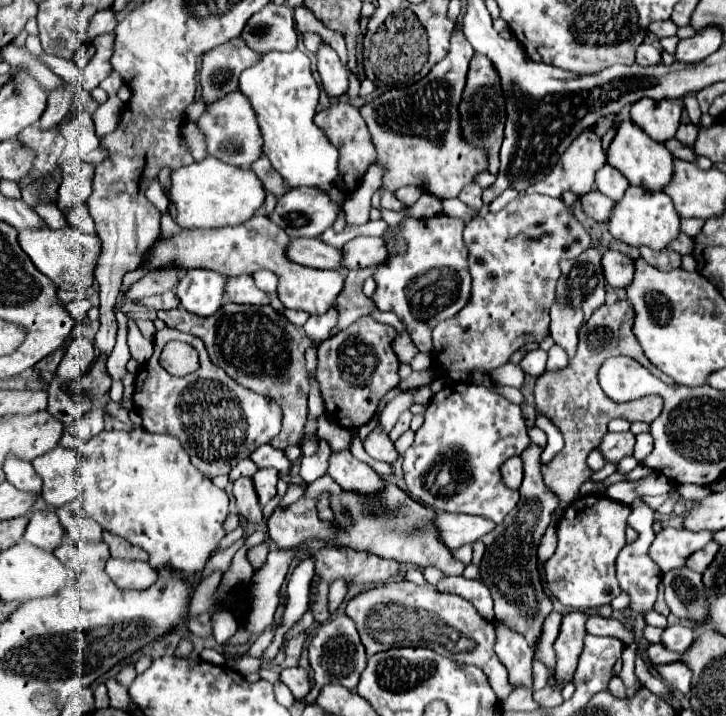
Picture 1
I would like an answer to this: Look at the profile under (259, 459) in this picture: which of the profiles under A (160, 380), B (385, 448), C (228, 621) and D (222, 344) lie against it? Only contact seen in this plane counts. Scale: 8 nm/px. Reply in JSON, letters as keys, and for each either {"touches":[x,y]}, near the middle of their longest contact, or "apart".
{"A":{"touches":[258,447]},"B":"apart","C":"apart","D":{"touches":[275,446]}}

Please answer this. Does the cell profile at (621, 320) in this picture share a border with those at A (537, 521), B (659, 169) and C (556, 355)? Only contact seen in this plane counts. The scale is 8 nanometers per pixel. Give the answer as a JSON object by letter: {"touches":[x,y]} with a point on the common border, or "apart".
{"A":{"touches":[548,485]},"B":"apart","C":{"touches":[559,368]}}

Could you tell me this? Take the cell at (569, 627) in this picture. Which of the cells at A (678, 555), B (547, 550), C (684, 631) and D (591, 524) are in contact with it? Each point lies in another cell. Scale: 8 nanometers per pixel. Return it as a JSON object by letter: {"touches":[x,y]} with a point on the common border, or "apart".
{"A":"apart","B":"apart","C":"apart","D":{"touches":[580,610]}}

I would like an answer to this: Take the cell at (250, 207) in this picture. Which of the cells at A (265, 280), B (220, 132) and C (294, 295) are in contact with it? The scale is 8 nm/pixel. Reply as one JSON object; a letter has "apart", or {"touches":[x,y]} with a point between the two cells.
{"A":"apart","B":{"touches":[228,163]},"C":{"touches":[223,226]}}

